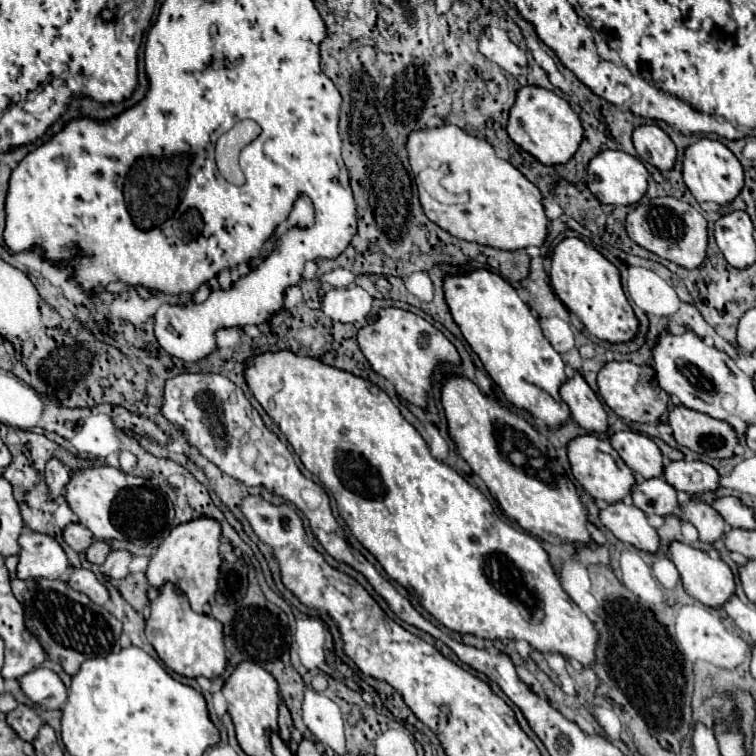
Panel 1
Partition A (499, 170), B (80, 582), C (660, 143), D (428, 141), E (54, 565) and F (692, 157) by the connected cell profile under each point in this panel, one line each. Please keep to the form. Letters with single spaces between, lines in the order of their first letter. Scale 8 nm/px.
A D
B
C
E
F

